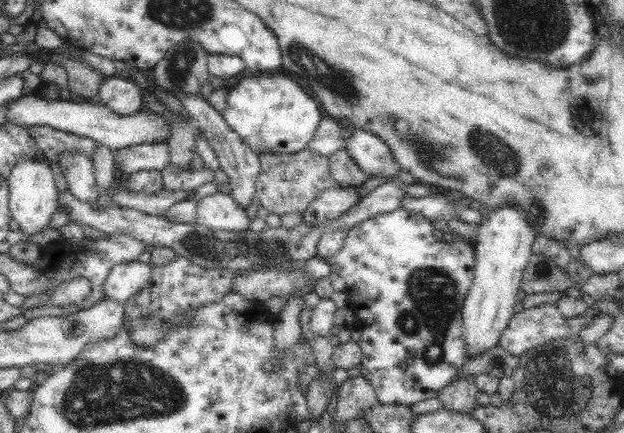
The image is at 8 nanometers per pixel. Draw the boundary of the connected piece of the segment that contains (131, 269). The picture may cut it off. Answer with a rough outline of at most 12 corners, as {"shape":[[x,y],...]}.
{"shape":[[115,265],[105,277],[101,299],[122,306],[151,279],[151,265]]}

